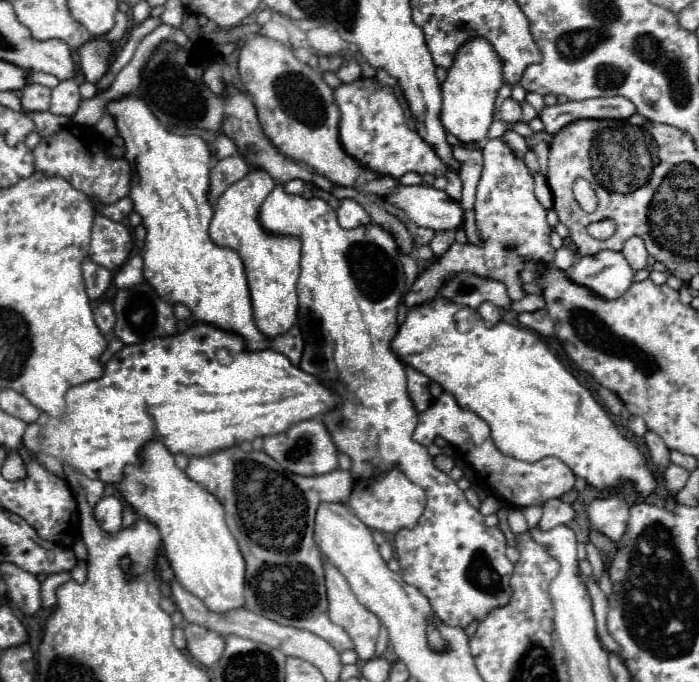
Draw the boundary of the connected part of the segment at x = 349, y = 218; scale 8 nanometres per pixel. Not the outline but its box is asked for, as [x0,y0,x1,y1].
[337,199,371,229]

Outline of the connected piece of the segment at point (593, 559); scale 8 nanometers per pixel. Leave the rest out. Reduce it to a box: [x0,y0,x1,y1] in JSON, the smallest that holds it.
[587,543,603,583]

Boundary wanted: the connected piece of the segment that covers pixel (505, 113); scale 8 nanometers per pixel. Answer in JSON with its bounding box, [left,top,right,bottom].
[499,97,521,123]

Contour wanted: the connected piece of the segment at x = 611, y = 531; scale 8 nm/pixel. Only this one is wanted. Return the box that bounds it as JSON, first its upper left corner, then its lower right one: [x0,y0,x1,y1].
[587,495,629,541]

